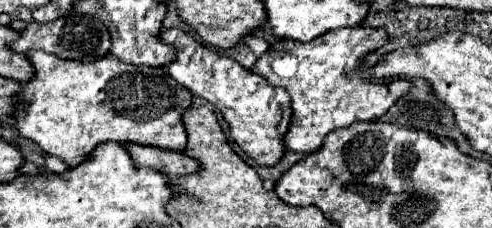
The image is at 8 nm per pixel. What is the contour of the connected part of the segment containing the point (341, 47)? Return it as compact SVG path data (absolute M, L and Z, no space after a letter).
M339 28L331 30L311 42L293 42L291 52L287 56L297 56L299 66L291 78L281 78L273 72L271 62L279 56L275 50L267 50L261 58L257 58L255 66L251 68L255 74L273 82L273 86L283 86L291 96L291 124L283 136L283 142L289 152L297 154L311 154L321 148L323 138L335 130L351 126L359 120L375 120L383 116L403 94L401 80L387 84L373 83L355 74L359 58L385 46L387 34L379 28Z

